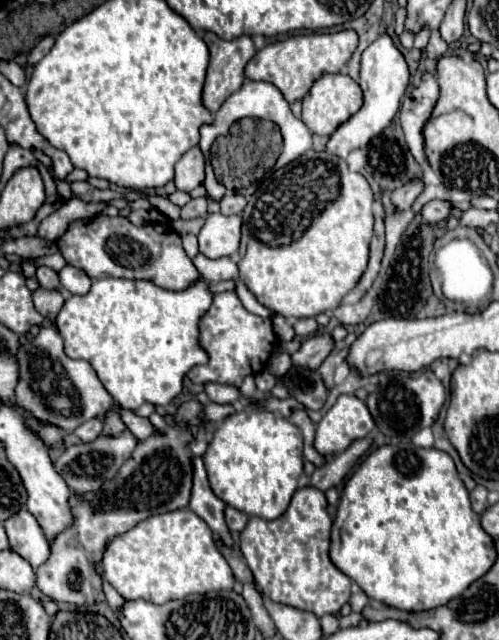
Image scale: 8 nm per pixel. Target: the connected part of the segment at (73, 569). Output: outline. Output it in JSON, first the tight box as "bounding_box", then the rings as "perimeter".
{"bounding_box":[36,413,194,607],"perimeter":[[[154,413],[150,417],[150,423],[154,427],[154,433],[148,439],[138,441],[134,453],[122,465],[122,469],[118,469],[116,477],[106,481],[100,491],[82,493],[82,495],[78,495],[74,491],[70,493],[68,505],[72,511],[72,525],[66,527],[62,533],[58,533],[52,539],[48,561],[36,569],[36,585],[52,601],[64,601],[64,603],[72,603],[76,607],[86,605],[86,603],[94,603],[94,601],[104,601],[104,593],[102,593],[104,579],[96,571],[96,565],[102,561],[106,545],[114,537],[130,531],[134,525],[138,525],[140,521],[144,521],[152,515],[176,511],[176,509],[182,509],[190,503],[192,475],[194,475],[194,453],[190,449],[192,433],[188,431],[188,427],[182,427],[178,423],[166,423],[166,419],[158,413]]]}

